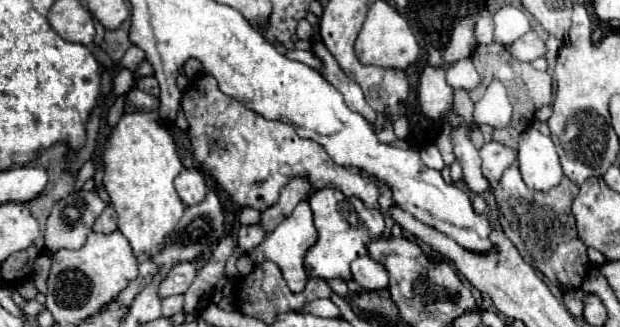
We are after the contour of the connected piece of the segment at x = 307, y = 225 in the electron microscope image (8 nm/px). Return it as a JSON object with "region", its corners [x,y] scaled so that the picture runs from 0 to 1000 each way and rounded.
{"region":[[[490,609],[477,627],[474,651],[465,670],[458,670],[435,719],[429,719],[429,731],[413,761],[406,761],[406,774],[400,774],[400,786],[406,798],[445,798],[458,835],[458,853],[461,853],[468,890],[484,896],[497,859],[497,841],[490,823],[490,780],[510,743],[510,731],[513,731],[513,713],[510,713],[506,676],[503,676],[503,639],[500,639],[497,615]]]}

